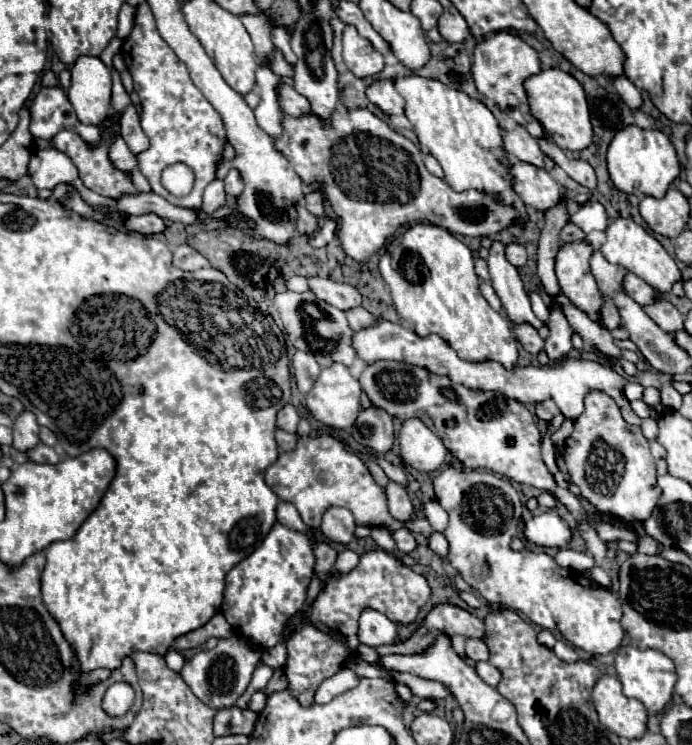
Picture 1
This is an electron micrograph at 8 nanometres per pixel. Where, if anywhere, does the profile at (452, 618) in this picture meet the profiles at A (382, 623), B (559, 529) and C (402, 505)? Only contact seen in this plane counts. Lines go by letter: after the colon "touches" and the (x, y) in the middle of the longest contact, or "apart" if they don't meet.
A: touches (385, 644)
B: apart
C: apart

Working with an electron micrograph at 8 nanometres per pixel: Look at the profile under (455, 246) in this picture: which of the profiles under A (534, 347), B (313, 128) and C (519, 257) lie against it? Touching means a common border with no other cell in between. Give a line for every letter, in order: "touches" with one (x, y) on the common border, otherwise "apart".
A: touches (514, 334)
B: touches (433, 225)
C: apart

